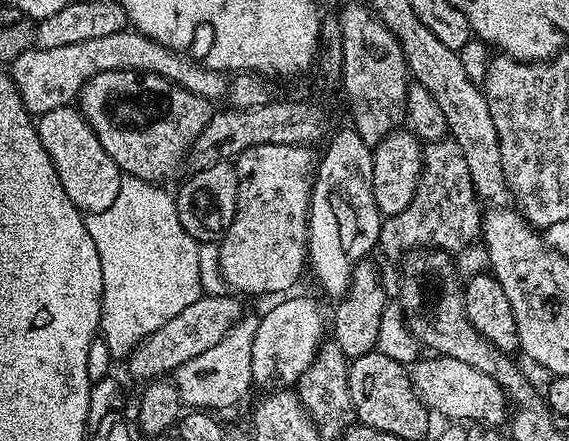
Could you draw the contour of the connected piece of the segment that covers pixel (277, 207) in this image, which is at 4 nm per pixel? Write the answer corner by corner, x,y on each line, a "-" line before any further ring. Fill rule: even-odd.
256,145
238,155
233,164
238,192
233,192
232,214
217,244
218,271
231,292
286,293
301,277
308,263
308,220
316,174
316,155
310,151
306,145

